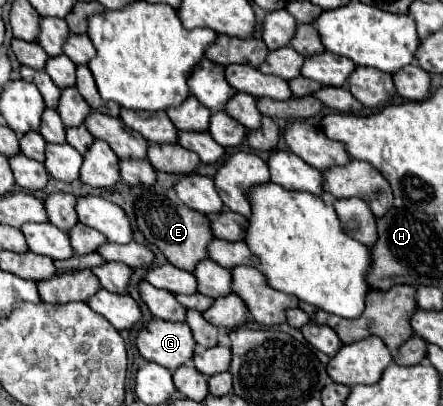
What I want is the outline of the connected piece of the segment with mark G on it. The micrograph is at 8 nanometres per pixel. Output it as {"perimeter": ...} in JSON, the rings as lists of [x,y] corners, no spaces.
{"perimeter":[[[157,317],[139,329],[135,343],[141,357],[167,367],[169,371],[181,367],[195,351],[195,339],[185,323],[171,323]]]}

